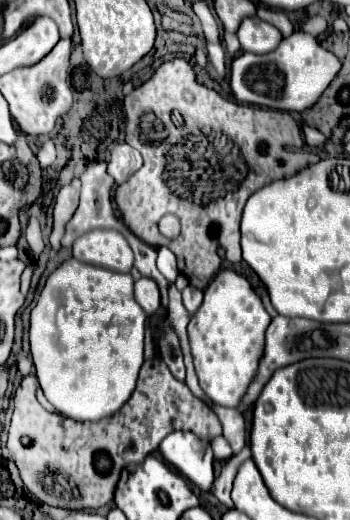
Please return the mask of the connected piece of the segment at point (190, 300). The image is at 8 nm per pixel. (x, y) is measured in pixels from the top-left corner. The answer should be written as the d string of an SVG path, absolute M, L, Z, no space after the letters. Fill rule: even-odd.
M186 286L182 292L182 302L188 312L196 312L198 306L202 304L202 290L198 290L194 286Z

